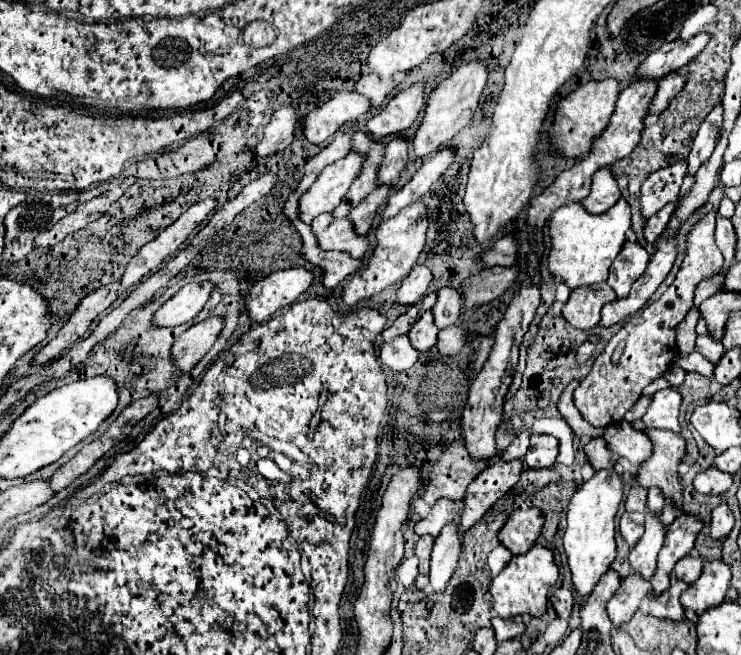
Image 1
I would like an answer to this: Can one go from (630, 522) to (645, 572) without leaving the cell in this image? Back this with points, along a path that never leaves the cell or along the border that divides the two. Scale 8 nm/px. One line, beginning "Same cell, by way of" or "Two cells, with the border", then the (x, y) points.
Two cells, with the border (630, 548), (633, 548), (636, 545), (636, 542), (639, 542), (640, 536), (643, 536), (645, 528), (645, 513)

